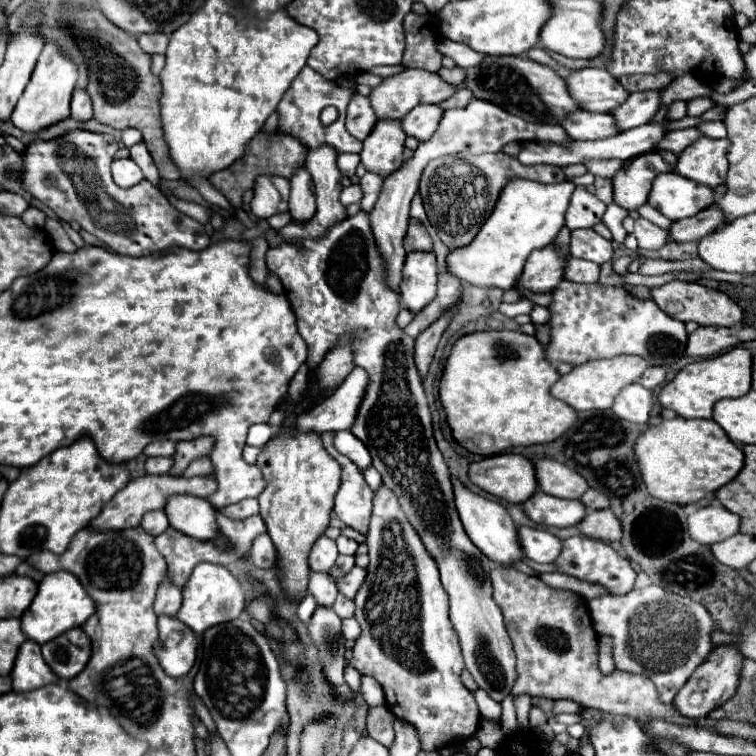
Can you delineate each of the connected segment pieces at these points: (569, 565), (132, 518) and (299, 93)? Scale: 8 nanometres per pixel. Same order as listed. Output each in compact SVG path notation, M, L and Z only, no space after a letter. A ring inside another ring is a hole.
M576 535L570 537L566 541L562 541L562 551L558 555L558 559L554 561L556 571L576 577L580 581L588 581L588 583L598 583L602 585L610 595L626 595L632 591L634 581L636 581L636 571L632 569L630 561L620 557L608 543L598 541L598 539L590 539L584 535Z
M144 475L138 479L132 479L124 489L120 489L114 499L110 499L110 503L106 503L106 507L102 509L102 513L94 519L94 523L90 523L92 529L96 531L122 531L122 529L130 529L130 527L138 527L142 521L142 515L152 511L152 509L162 509L166 505L168 495L174 493L190 493L196 497L208 497L216 491L216 483L214 477L170 477L170 475Z
M306 65L278 105L278 131L282 135L298 139L306 149L316 149L320 145L332 145L336 153L360 153L362 141L354 139L344 127L344 117L346 117L346 107L348 107L350 97L352 97L350 89L344 89L336 85L334 81L324 79L322 75L318 75L318 71L312 71ZM328 105L338 109L338 119L332 125L322 125L320 111Z

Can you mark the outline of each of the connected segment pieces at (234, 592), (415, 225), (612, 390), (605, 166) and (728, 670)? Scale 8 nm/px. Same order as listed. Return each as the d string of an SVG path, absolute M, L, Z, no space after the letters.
M200 563L196 565L192 577L182 587L182 607L178 611L178 619L186 623L196 635L204 633L208 627L214 627L218 623L228 623L230 619L236 619L244 611L244 591L240 581L222 565L214 563Z
M410 219L408 233L404 237L404 249L406 249L406 253L432 251L432 239L430 239L426 227L422 223L418 223L418 219Z
M620 355L612 359L598 359L598 361L594 359L590 363L582 363L574 367L568 375L562 375L560 381L552 387L552 395L568 403L576 411L594 411L594 409L604 411L614 405L614 399L622 387L636 383L642 377L642 371L646 371L646 367L648 367L646 359L634 355Z
M612 159L612 161L590 161L590 163L586 163L586 167L594 175L602 175L602 177L612 179L616 175L616 171L622 167L622 161L616 161L616 159Z
M720 645L716 647L708 661L702 663L694 675L688 679L688 683L678 691L678 695L674 697L674 707L678 707L678 711L682 711L682 715L686 715L688 719L702 719L708 717L710 711L714 711L716 707L724 705L738 687L740 681L740 671L742 671L742 655L736 647L730 645Z

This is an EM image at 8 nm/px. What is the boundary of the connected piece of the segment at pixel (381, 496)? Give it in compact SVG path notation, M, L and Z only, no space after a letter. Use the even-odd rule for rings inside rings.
M380 485L374 493L374 509L368 531L368 555L368 577L354 599L356 621L360 623L362 633L352 649L350 665L356 667L362 675L374 677L384 687L388 709L398 719L408 721L420 731L424 751L434 751L470 739L478 731L480 711L474 695L460 681L464 659L458 635L448 619L448 595L440 583L434 557L430 557L422 539L418 539L418 533L414 533L414 527L406 519L398 499L394 499L394 493L386 485Z

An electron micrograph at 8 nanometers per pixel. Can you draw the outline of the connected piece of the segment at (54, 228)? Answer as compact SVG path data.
M48 217L46 231L48 231L48 235L52 235L52 245L54 245L56 251L66 251L66 253L74 253L76 251L76 245L70 241L68 233L64 231L64 227L56 219Z

